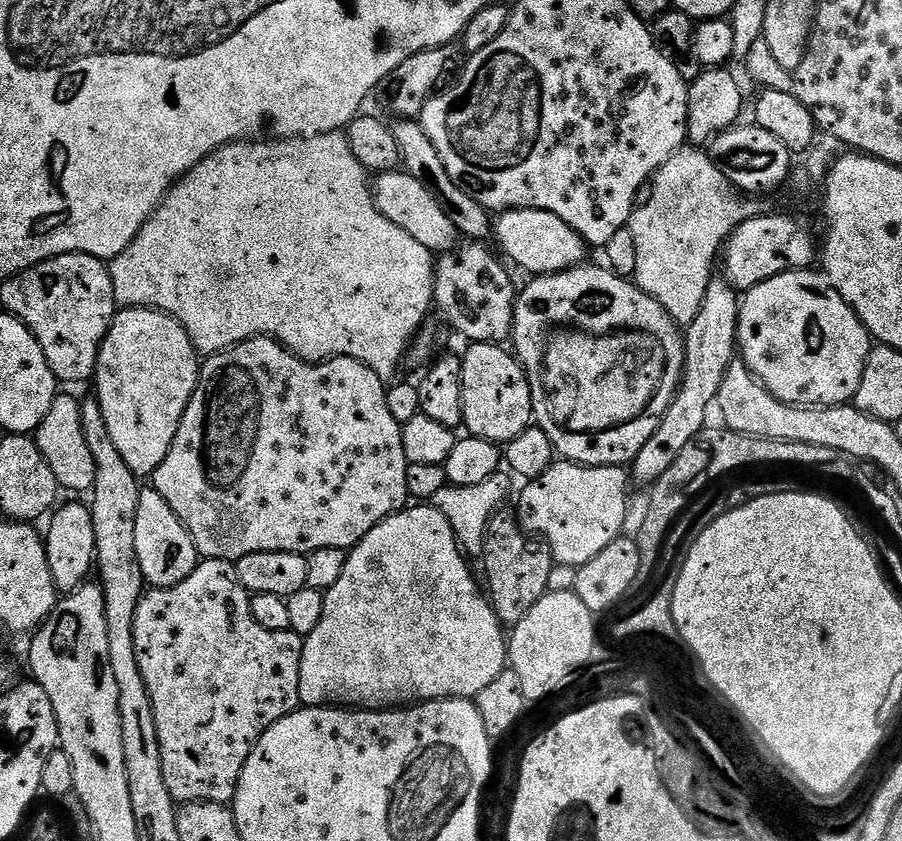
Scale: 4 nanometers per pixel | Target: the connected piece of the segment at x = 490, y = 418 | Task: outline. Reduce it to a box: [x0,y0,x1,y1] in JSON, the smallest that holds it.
[462,343,534,446]

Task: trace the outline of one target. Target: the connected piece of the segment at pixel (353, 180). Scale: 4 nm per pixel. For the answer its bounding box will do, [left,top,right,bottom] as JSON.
[108,131,436,382]

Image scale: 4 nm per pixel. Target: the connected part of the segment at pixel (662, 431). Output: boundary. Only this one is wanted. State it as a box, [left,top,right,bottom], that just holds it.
[630,278,741,486]

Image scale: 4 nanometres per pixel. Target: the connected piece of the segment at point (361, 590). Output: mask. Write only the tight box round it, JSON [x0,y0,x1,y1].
[300,506,508,710]

